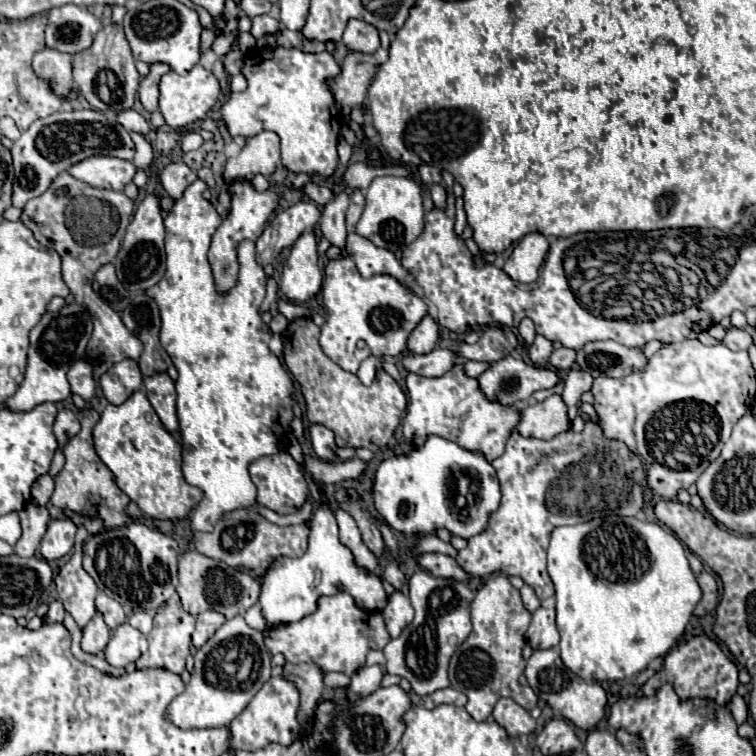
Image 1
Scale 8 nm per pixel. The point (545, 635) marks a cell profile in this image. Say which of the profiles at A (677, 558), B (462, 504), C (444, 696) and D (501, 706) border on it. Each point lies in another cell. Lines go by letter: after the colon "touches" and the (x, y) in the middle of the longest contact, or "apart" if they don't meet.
A: touches (556, 626)
B: apart
C: apart
D: apart

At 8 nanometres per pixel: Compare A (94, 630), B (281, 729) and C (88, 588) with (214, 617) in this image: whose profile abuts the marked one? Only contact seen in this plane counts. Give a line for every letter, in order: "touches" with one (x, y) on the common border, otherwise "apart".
A: apart
B: apart
C: apart

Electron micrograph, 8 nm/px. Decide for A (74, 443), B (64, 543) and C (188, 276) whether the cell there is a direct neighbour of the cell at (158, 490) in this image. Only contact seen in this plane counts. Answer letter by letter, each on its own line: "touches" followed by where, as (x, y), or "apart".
A: touches (104, 463)
B: apart
C: touches (187, 481)

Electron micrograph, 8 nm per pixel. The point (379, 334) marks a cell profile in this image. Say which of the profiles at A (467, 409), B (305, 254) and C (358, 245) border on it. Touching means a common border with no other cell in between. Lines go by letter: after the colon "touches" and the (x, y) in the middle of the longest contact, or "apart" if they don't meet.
A: apart
B: touches (321, 283)
C: touches (375, 275)

